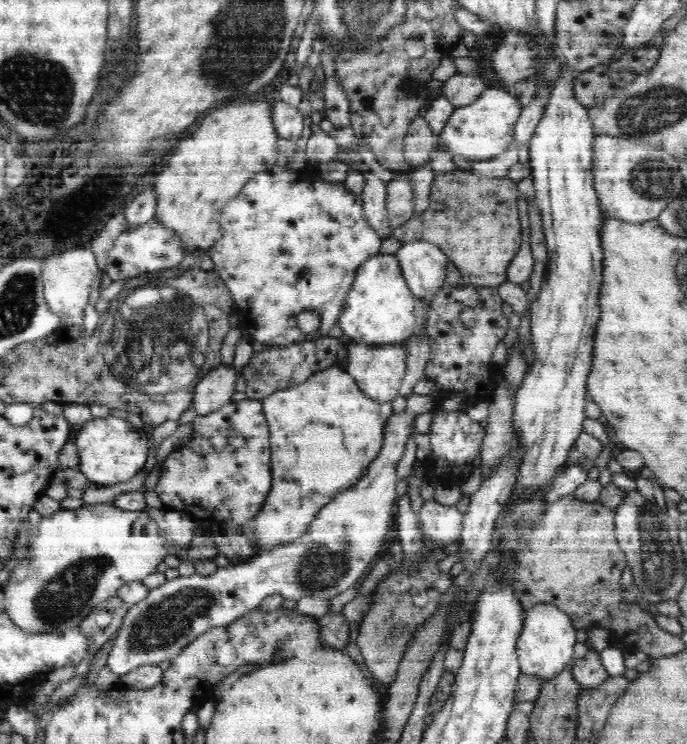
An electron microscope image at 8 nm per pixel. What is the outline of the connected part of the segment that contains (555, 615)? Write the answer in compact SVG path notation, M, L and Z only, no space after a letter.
M536 603L524 610L523 624L516 645L521 673L542 677L546 682L575 659L573 650L578 642L577 628L572 624L572 618L566 611L550 603Z

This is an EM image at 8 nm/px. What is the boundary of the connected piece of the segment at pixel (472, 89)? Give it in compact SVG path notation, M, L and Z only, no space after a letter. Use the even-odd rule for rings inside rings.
M458 73L444 82L440 93L445 95L449 104L455 108L462 108L462 106L472 105L472 102L478 100L487 88L488 83L485 77Z

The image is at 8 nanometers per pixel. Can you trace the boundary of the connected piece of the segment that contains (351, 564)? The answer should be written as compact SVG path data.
M406 409L404 412L392 414L387 426L384 427L384 441L380 453L368 469L364 470L363 478L350 490L344 490L344 494L339 493L336 500L328 502L328 508L324 506L320 510L311 526L308 526L308 533L304 533L298 540L288 545L260 550L257 555L244 562L218 567L211 575L203 576L198 573L190 576L179 575L177 578L166 580L158 588L152 588L147 597L128 608L126 616L122 618L122 624L114 634L115 640L107 658L106 665L109 670L122 676L136 667L157 665L164 660L170 661L188 646L189 642L204 634L204 631L227 625L234 619L240 618L240 615L260 606L263 598L268 595L278 593L285 602L288 600L297 602L306 596L329 600L348 587L362 582L378 559L378 548L381 548L382 542L386 542L388 524L393 522L392 506L398 500L396 485L399 479L396 476L396 466L404 455L406 441L414 430L415 418L416 415Z

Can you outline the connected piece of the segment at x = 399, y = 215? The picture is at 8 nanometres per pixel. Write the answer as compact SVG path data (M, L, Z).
M397 174L387 185L386 206L392 229L408 222L414 213L414 189L408 174Z

